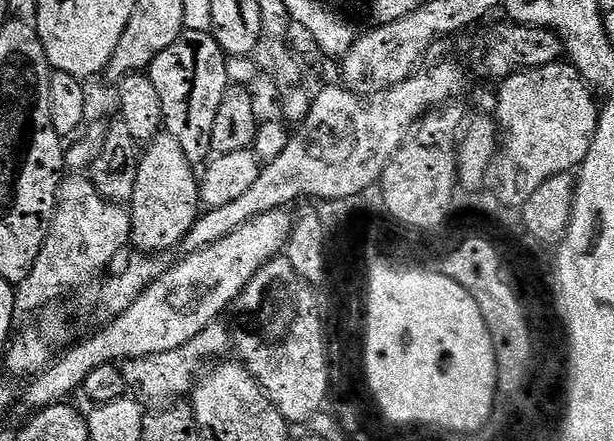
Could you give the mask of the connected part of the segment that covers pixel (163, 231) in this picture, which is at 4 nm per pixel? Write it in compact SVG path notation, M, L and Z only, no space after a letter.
M159 137L150 144L151 152L140 158L136 176L135 195L129 200L131 213L131 234L133 243L143 253L167 253L170 247L178 248L183 239L193 229L193 225L199 220L201 214L201 200L199 197L200 180L197 178L197 171L191 168L192 160L189 158L178 139L174 137Z

